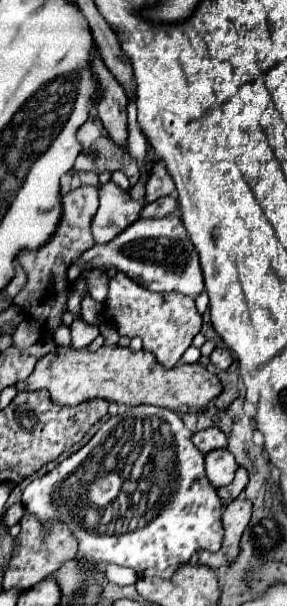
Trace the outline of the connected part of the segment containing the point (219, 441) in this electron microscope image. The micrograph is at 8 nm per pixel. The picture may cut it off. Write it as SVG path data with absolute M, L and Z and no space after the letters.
M212 426L212 428L196 432L192 436L192 442L194 442L196 448L200 448L206 454L214 448L226 448L228 446L228 436L218 426Z

